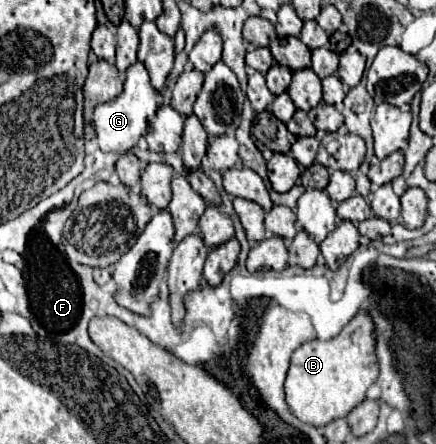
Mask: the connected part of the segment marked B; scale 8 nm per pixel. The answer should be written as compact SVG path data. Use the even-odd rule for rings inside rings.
M359 311L337 337L329 341L307 341L293 353L285 379L285 401L299 421L323 427L339 417L347 417L351 409L365 399L367 389L379 375L373 333L371 317Z

